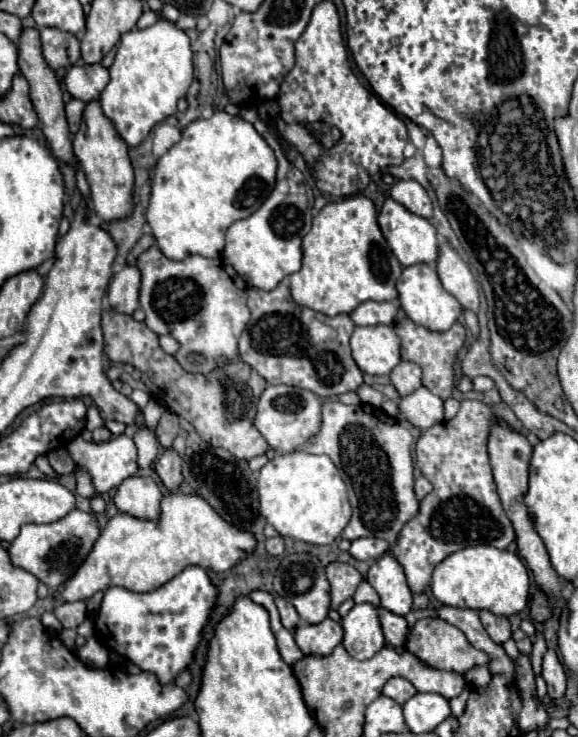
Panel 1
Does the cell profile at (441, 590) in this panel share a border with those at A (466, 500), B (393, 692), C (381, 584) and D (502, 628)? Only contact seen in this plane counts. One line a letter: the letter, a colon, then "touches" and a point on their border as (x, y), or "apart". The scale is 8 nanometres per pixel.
A: touches (463, 549)
B: apart
C: apart
D: touches (495, 613)

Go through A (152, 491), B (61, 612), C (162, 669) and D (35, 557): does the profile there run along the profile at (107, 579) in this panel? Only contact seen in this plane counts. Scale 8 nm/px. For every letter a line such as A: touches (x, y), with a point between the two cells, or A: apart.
A: touches (145, 519)
B: touches (70, 601)
C: touches (157, 587)
D: touches (82, 560)

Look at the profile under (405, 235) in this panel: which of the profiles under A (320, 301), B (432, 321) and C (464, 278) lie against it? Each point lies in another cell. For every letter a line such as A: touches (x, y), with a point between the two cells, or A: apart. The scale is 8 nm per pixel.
A: touches (387, 242)
B: touches (418, 264)
C: touches (438, 254)

